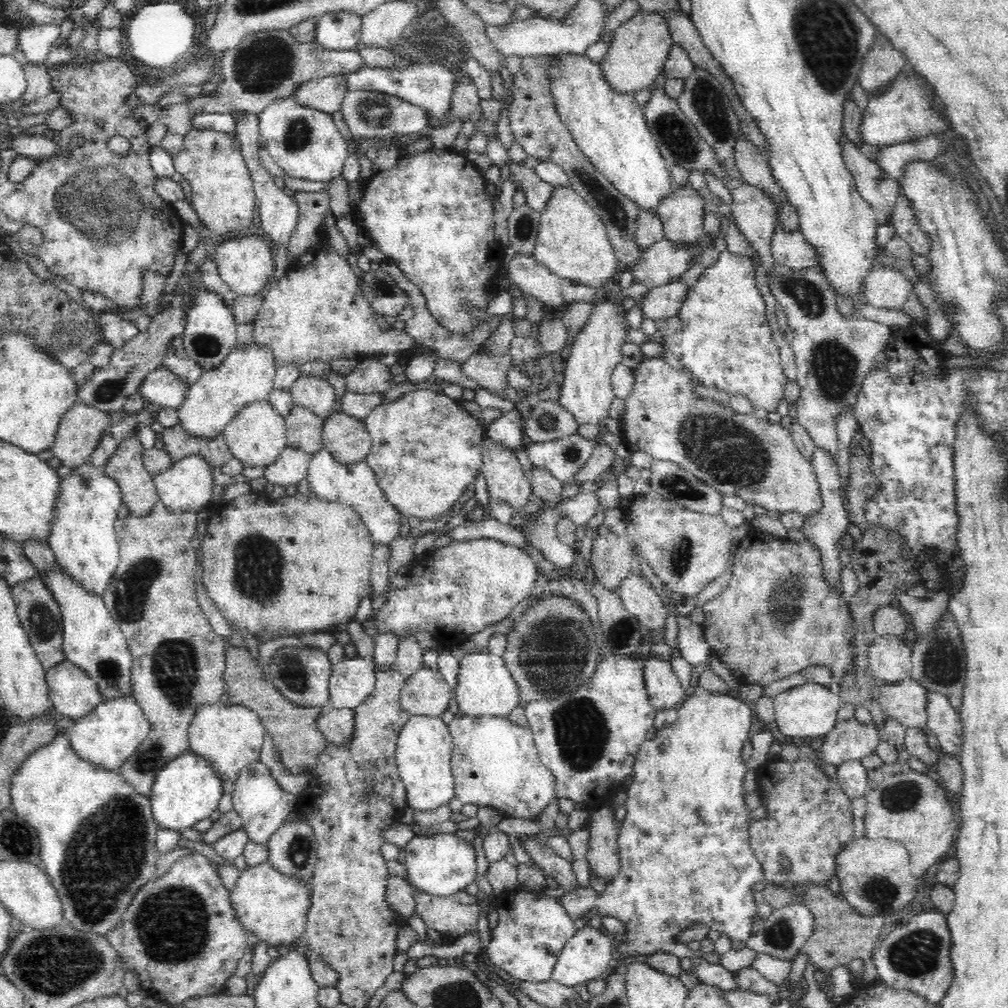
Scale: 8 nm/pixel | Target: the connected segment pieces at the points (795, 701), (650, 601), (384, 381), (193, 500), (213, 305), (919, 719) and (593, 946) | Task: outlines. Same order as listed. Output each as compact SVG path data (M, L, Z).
M806 683L792 687L773 698L776 724L782 734L793 738L804 738L819 743L836 726L837 713L843 706L840 695L831 692L829 687L816 683Z
M637 566L626 580L622 580L618 593L625 609L638 619L643 629L665 632L668 611L658 592L641 576Z
M378 353L362 357L345 377L346 391L358 393L386 393L394 386L390 367L378 357Z
M186 456L173 462L171 468L153 476L159 501L171 512L193 512L194 515L203 511L210 504L213 494L214 468L202 456Z
M202 287L195 296L191 309L186 314L184 332L179 339L179 348L185 357L202 365L202 370L216 368L237 346L237 322L224 298L216 292Z
M908 677L897 683L883 684L879 703L888 719L897 720L905 727L925 729L927 694L922 683Z
M586 921L584 928L574 933L560 952L551 980L572 988L600 978L613 960L612 943L607 932L592 928Z

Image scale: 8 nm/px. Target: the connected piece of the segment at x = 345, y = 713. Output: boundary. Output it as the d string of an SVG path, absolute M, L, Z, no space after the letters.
M331 706L321 710L321 716L316 720L316 727L324 733L329 742L342 746L352 742L355 724L354 710L348 708L336 709Z

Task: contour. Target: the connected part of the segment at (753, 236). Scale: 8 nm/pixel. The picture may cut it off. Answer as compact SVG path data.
M744 183L731 191L731 215L734 216L740 233L756 249L761 262L768 269L774 265L770 242L777 226L778 207L772 197L758 187Z

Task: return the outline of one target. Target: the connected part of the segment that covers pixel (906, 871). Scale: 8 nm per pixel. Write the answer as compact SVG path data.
M866 836L852 839L837 854L835 871L841 896L862 916L896 917L916 896L917 878L911 871L909 852L896 840Z

